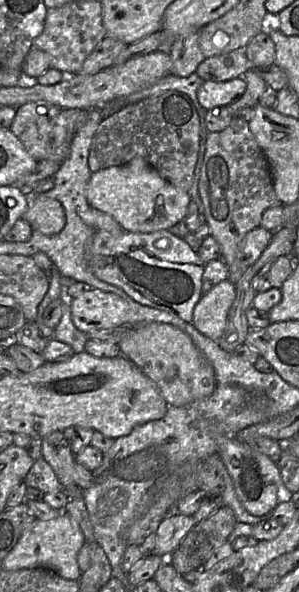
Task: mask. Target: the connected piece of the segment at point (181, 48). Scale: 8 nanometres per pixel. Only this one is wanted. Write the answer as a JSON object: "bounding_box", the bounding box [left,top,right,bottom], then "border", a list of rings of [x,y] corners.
{"bounding_box":[170,32,205,77],"border":[[[199,32],[177,38],[170,47],[171,74],[188,77],[205,57],[199,48]]]}

